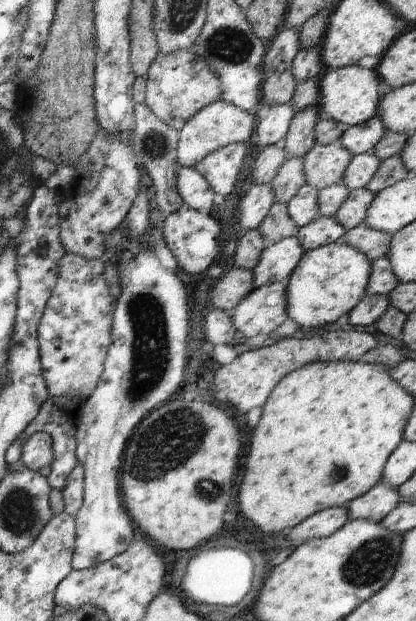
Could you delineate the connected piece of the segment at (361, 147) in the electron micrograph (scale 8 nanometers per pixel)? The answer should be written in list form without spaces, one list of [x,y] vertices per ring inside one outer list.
[[[374,115],[364,124],[357,124],[342,133],[338,144],[354,155],[372,152],[378,141],[384,136],[385,126],[380,117]]]

